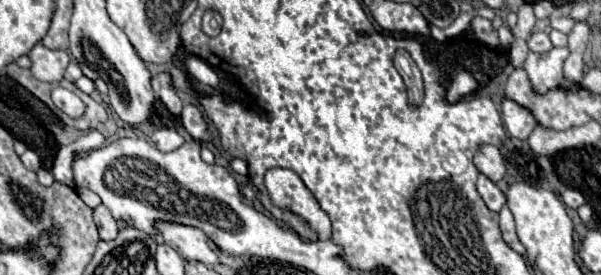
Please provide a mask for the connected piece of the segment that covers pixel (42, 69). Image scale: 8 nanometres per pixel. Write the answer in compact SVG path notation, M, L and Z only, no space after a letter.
M38 43L32 51L30 51L30 59L32 59L32 73L36 79L40 81L60 81L64 77L66 65L70 61L70 55L66 51L52 51L48 47L44 47L42 43Z

